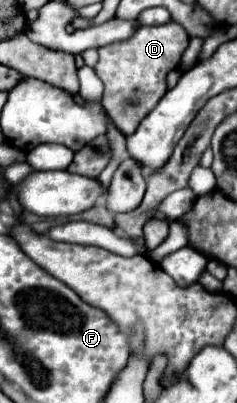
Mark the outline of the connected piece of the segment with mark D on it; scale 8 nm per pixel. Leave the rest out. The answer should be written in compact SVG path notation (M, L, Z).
M165 23L153 27L139 27L129 39L99 47L99 63L95 65L97 77L103 81L103 107L109 111L115 125L131 135L141 119L159 103L167 91L165 77L171 69L177 69L181 55L187 49L189 36L179 23Z

